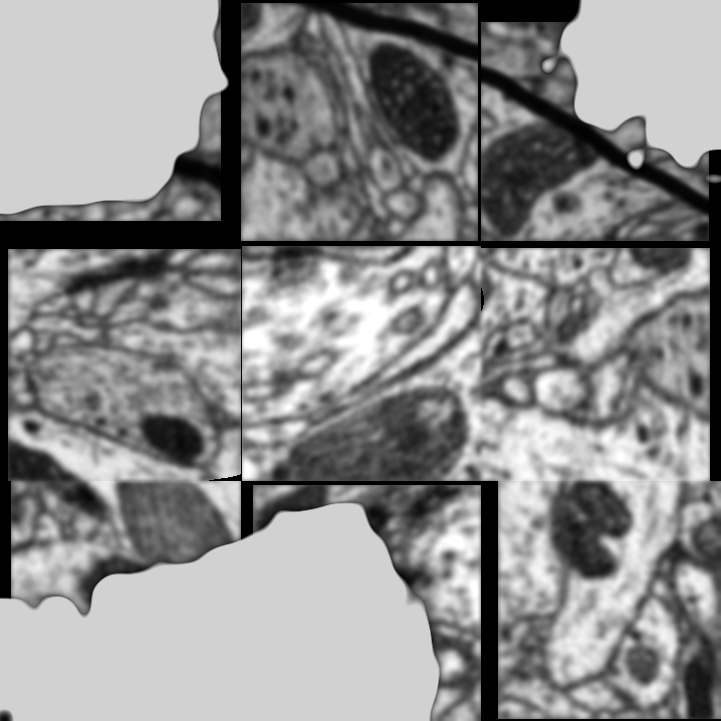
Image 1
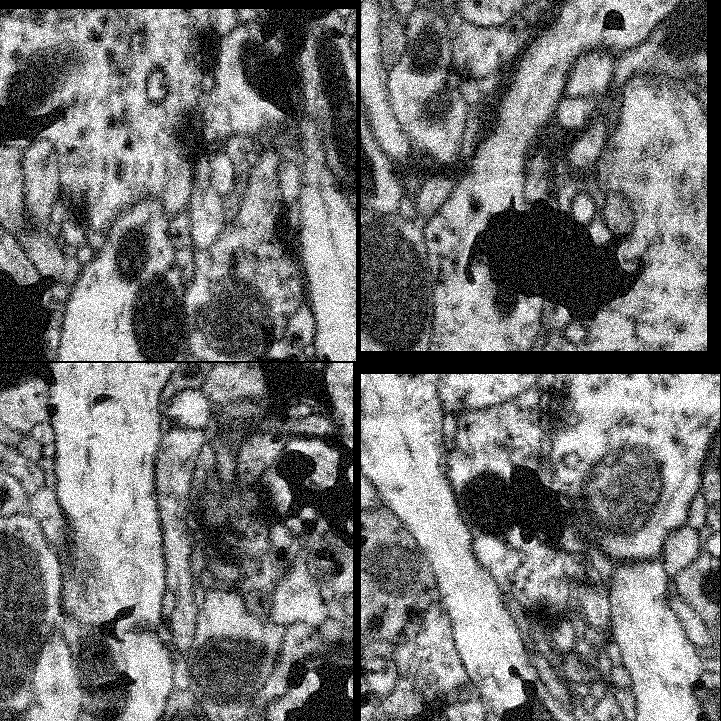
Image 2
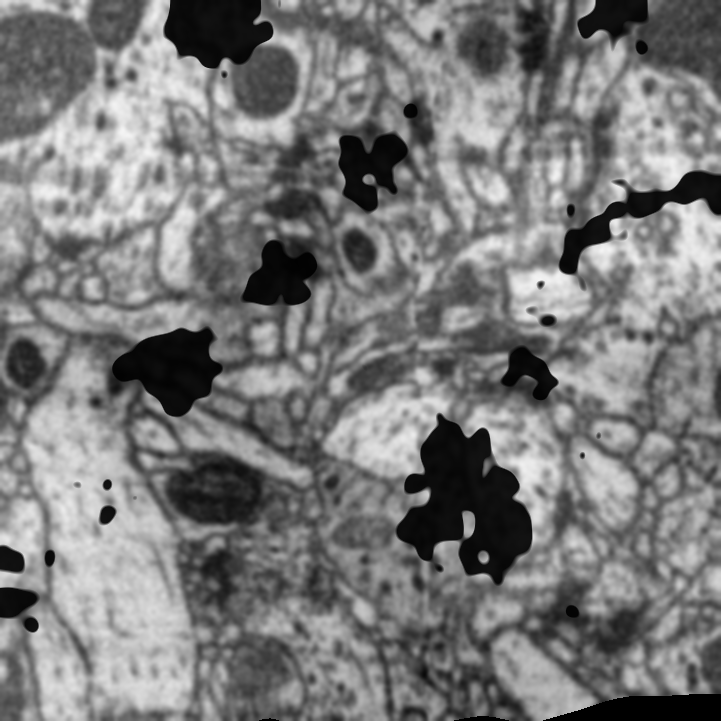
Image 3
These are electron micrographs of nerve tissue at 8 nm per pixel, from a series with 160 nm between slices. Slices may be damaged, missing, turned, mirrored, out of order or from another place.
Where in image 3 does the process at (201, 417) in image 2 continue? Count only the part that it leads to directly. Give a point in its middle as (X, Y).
(151, 435)

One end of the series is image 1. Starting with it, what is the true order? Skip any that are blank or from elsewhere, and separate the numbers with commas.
1, 3, 2

